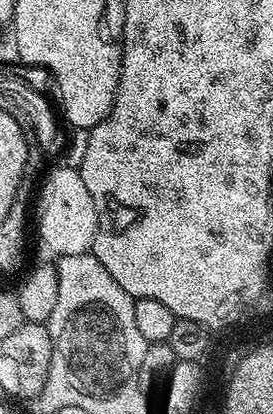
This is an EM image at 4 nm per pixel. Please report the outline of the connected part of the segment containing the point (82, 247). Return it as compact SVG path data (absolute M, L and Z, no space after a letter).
M64 166L51 167L46 172L39 191L39 235L43 241L42 258L47 261L90 252L98 229L96 208L92 197L87 194L78 168Z

